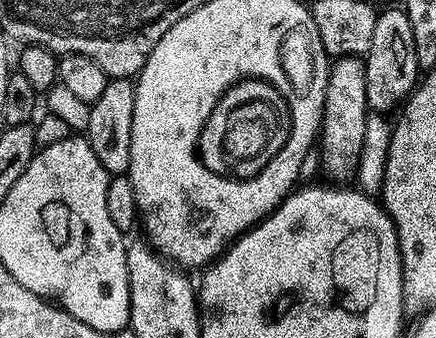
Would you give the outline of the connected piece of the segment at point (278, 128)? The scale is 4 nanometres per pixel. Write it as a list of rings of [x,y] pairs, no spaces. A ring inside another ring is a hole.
[[[261,79],[240,80],[235,87],[225,92],[211,111],[211,117],[207,119],[199,137],[197,154],[212,172],[226,170],[228,159],[243,161],[243,167],[249,171],[257,170],[260,163],[252,158],[261,153],[262,158],[269,159],[285,144],[287,104],[279,90],[270,84]]]

